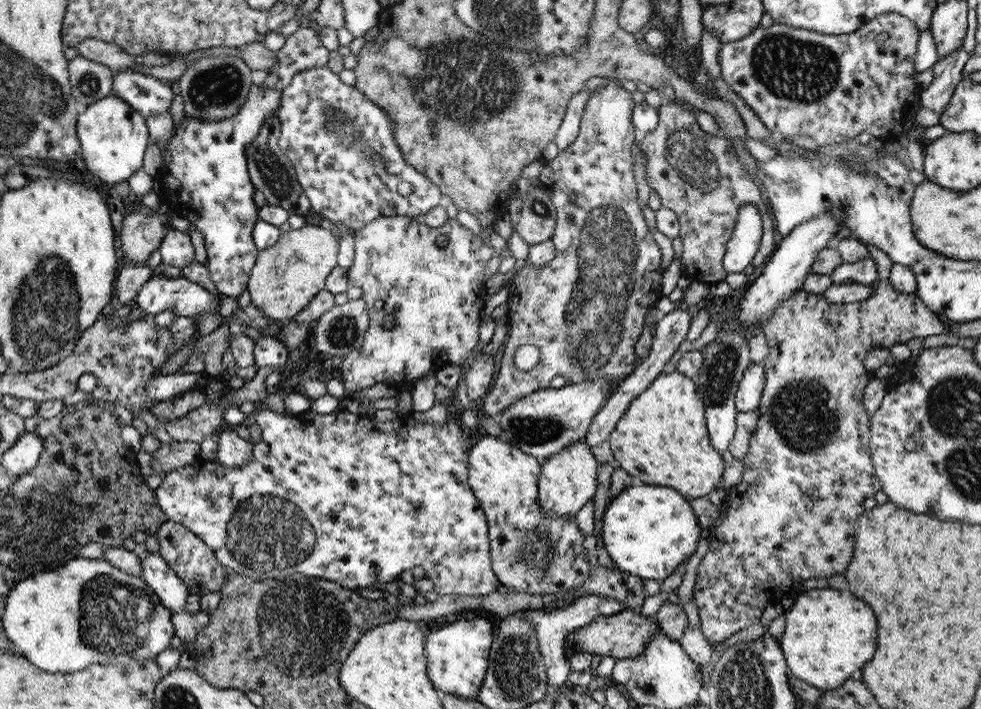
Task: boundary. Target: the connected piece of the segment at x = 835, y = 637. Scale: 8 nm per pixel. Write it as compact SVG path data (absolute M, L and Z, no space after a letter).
M830 586L811 589L796 598L786 611L786 622L780 648L788 670L798 680L821 691L838 689L838 686L872 660L876 652L878 622L870 606L852 594L840 592Z

